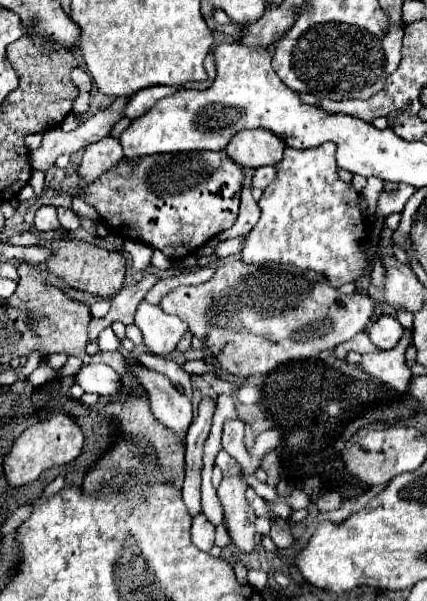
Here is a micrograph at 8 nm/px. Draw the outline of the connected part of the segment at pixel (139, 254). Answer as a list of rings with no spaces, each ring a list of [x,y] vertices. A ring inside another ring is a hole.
[[[126,240],[124,250],[128,250],[134,256],[134,268],[136,270],[144,270],[150,264],[150,258],[152,258],[152,248],[150,246],[144,246],[142,242]]]

